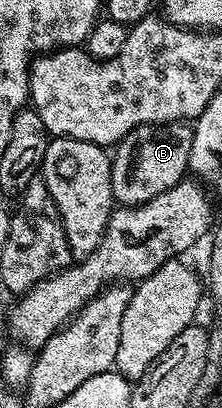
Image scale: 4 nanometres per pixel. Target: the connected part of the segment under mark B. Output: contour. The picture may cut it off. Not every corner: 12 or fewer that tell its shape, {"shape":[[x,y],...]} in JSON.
{"shape":[[192,123],[115,144],[112,197],[137,207],[189,174]]}

